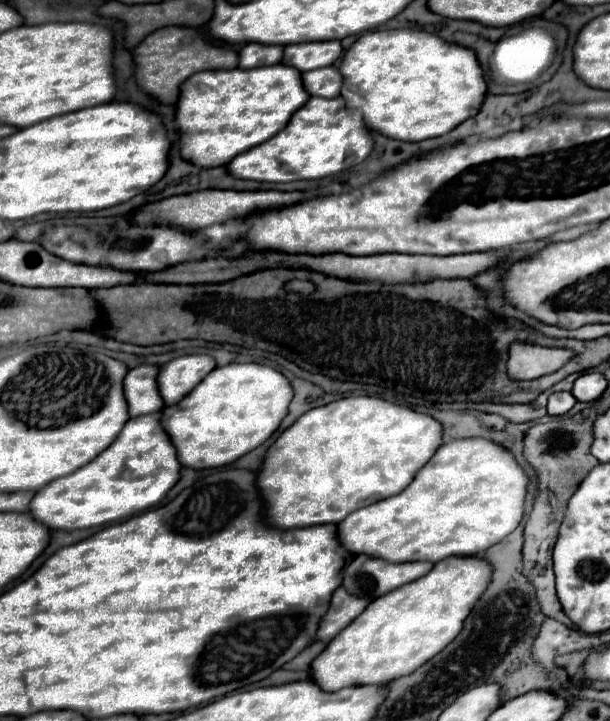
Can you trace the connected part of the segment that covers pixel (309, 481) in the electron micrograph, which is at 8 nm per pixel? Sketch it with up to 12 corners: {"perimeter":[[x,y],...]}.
{"perimeter":[[346,396],[266,452],[284,530],[400,494],[442,446],[430,414]]}

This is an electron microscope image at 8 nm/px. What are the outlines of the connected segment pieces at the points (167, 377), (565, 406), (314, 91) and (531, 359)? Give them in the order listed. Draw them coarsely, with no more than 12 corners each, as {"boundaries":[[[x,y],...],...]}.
{"boundaries":[[[210,354],[170,360],[160,372],[166,406],[188,396],[212,370]],[[554,392],[548,414],[562,416],[576,404],[572,392]],[[334,66],[304,74],[312,96],[336,98],[342,74]],[[514,342],[508,374],[534,380],[556,372],[572,350]]]}

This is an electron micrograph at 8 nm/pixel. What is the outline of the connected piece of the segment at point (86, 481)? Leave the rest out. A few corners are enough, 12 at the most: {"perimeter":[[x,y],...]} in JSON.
{"perimeter":[[162,412],[130,418],[30,514],[90,528],[156,506],[182,464]]}

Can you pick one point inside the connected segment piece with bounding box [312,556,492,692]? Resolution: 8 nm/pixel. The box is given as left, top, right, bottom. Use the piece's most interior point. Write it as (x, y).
(399, 631)

